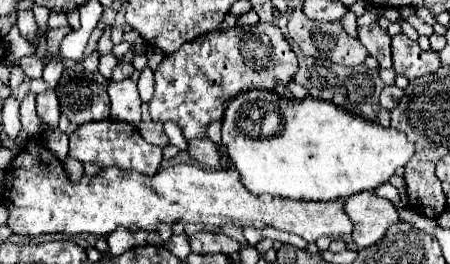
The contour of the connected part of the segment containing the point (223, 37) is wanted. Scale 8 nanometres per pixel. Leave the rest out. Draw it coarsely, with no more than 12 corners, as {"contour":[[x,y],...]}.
{"contour":[[274,24],[186,42],[154,72],[154,122],[186,140],[224,100],[290,82],[296,54]]}

